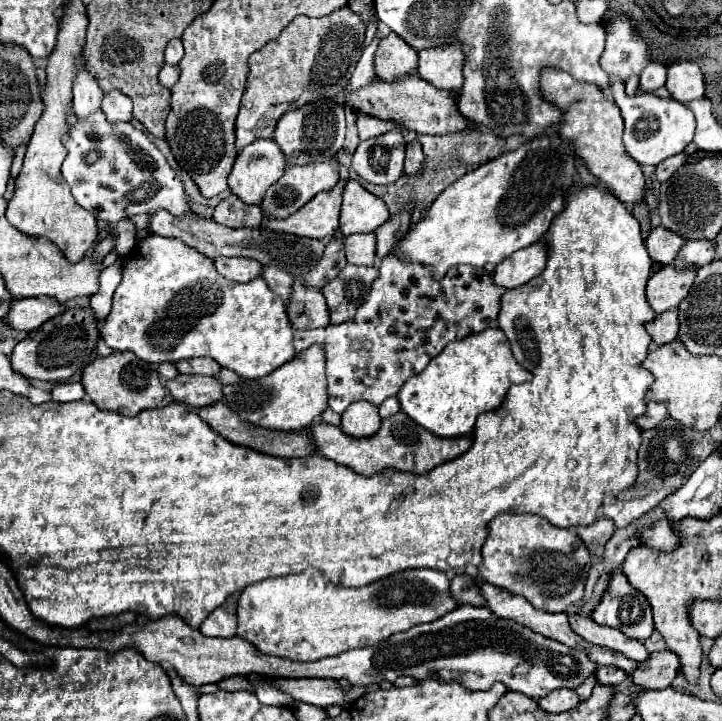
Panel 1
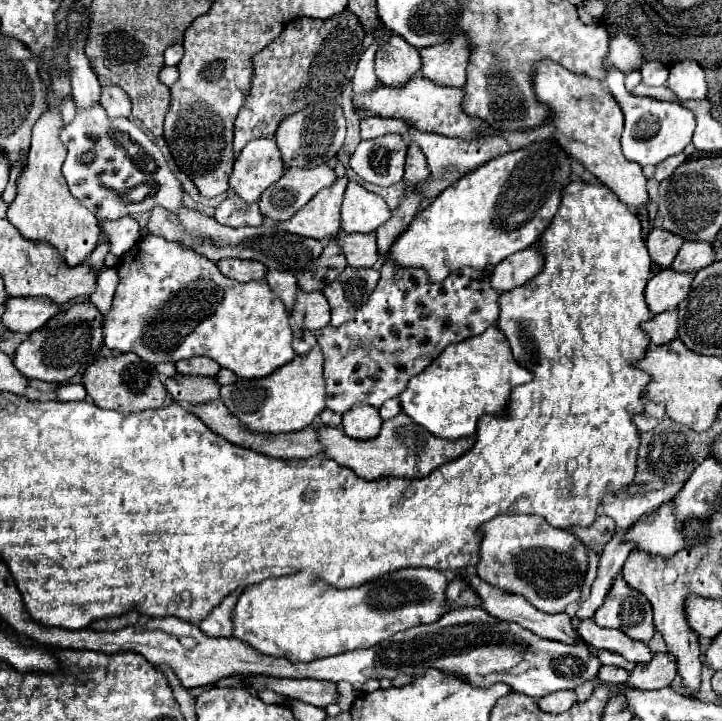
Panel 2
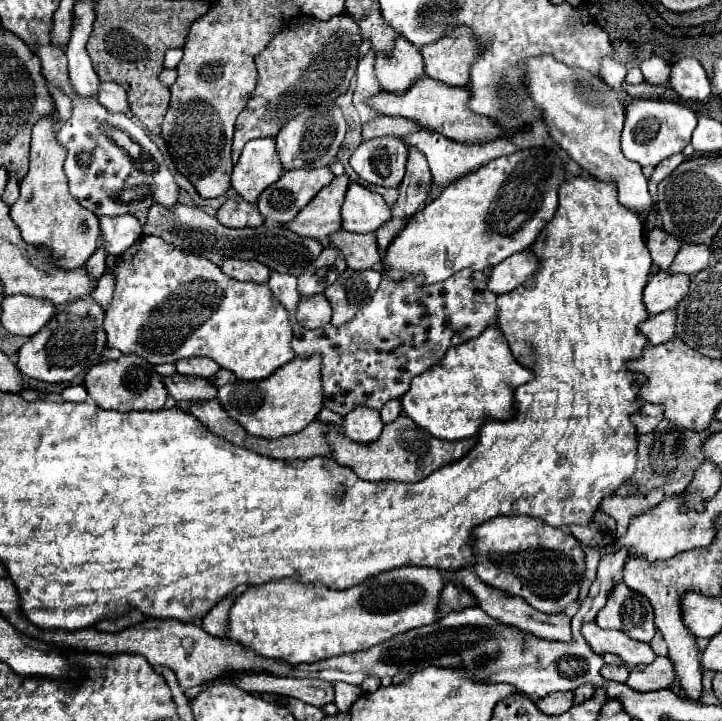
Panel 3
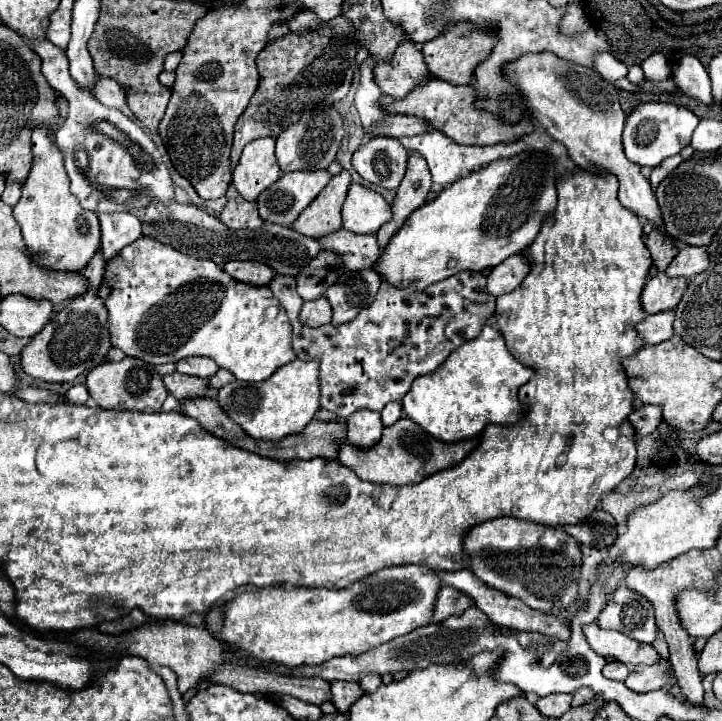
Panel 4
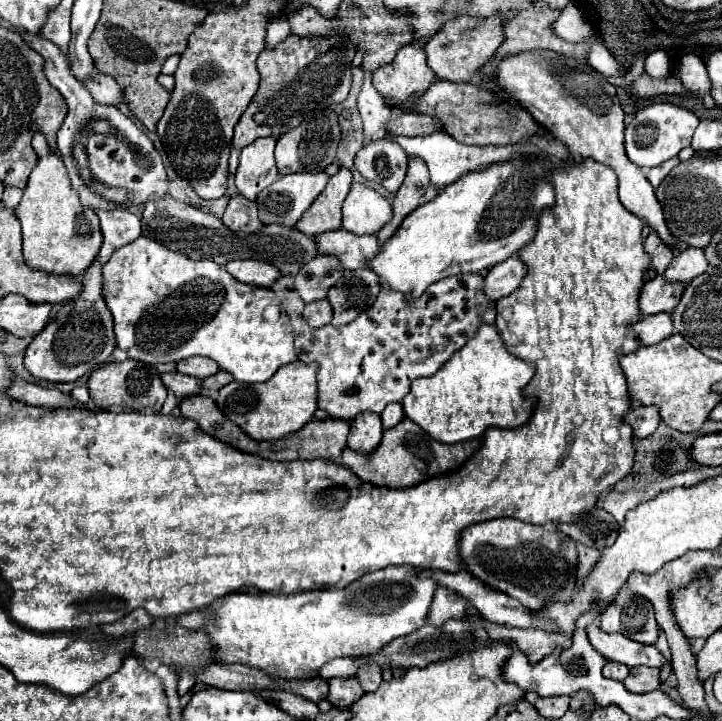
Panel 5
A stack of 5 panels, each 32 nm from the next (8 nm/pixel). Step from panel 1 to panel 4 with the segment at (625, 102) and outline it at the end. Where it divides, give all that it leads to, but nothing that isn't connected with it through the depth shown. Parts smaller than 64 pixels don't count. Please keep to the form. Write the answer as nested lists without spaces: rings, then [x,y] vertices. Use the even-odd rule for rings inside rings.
[[[640,102],[626,116],[626,126],[622,134],[624,154],[630,162],[654,168],[662,160],[678,154],[684,146],[688,146],[696,126],[698,116],[684,106],[676,106],[672,102]]]

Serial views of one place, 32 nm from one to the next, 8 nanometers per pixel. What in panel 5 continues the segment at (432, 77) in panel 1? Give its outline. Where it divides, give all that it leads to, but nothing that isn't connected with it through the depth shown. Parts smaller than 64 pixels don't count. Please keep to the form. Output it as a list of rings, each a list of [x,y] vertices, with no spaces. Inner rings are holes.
[[[460,18],[460,20],[450,20],[444,24],[444,28],[428,40],[424,46],[428,66],[436,72],[438,78],[448,80],[448,82],[472,82],[472,76],[492,58],[500,42],[504,40],[502,36],[502,18],[492,18],[492,20],[476,20],[476,18]]]

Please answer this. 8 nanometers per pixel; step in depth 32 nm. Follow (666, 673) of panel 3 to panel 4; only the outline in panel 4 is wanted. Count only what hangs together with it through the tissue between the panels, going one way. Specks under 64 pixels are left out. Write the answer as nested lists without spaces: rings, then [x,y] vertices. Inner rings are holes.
[[[660,658],[652,666],[644,666],[644,664],[634,666],[624,684],[634,692],[652,692],[664,688],[672,676],[674,676],[672,666],[668,664],[668,660]]]

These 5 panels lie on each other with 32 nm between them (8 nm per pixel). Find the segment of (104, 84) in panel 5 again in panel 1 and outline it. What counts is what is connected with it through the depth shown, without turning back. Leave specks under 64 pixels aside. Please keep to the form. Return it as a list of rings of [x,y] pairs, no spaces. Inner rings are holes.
[[[118,90],[104,94],[102,112],[110,122],[132,122],[132,100]]]

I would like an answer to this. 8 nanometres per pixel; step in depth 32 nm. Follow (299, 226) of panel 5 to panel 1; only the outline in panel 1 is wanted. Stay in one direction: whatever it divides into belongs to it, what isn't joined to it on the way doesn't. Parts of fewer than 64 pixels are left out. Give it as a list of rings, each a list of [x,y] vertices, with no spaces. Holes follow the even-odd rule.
[[[340,180],[336,188],[320,192],[320,196],[314,196],[308,204],[304,204],[304,208],[300,208],[300,212],[294,212],[294,216],[288,218],[266,216],[264,226],[274,232],[286,232],[294,236],[320,238],[320,240],[336,234],[344,184],[346,180]]]

